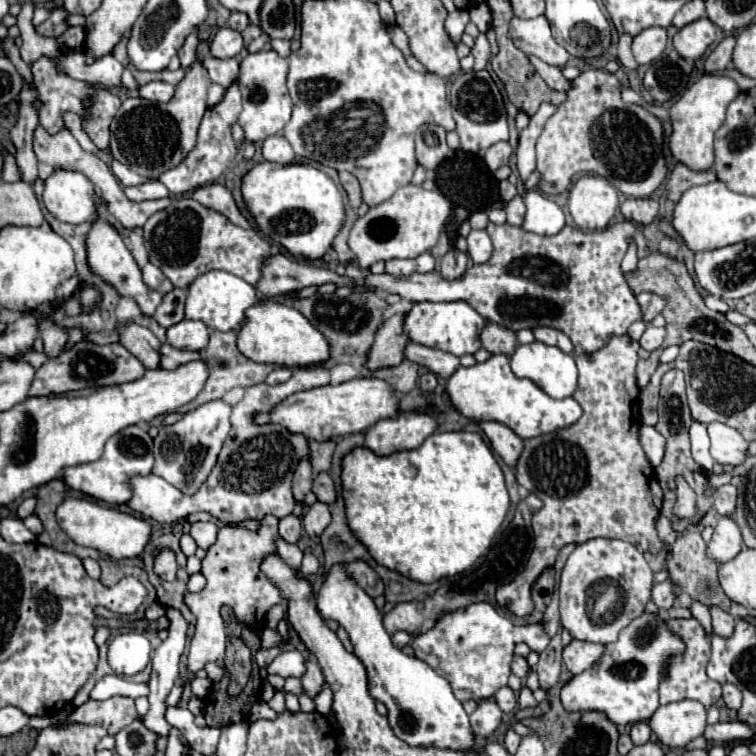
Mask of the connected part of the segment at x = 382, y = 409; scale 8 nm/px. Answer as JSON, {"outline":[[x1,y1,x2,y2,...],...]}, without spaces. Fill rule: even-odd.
{"outline":[[369,377,369,379,351,379,339,385,323,385,313,387,309,391,299,391,277,403,269,413,257,413,255,423,279,423,289,433,299,433,307,439,329,441,333,437,345,433,365,431,375,425,379,419,395,417,399,413,399,397,385,385,385,381]]}

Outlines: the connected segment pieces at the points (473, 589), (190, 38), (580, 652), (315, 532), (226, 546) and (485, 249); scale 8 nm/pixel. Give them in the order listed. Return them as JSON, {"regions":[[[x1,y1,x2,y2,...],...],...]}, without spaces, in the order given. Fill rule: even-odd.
{"regions":[[[529,495,527,499,523,499,513,515,513,521,509,523,509,527,501,533,501,541,495,543,491,547,491,551,487,553,483,565,475,565,471,571,463,573,461,577,457,577,455,581,447,581,445,585,441,585,433,597,427,597,425,601,413,601,413,603,397,603,393,611,389,611,383,617,383,625,387,629,389,635,393,635,395,631,407,631,409,635,419,635,425,633,433,627,433,623,437,619,441,619,445,613,455,611,459,607,467,607,471,603,491,603,495,605,495,591,499,585,505,585,507,581,511,581,513,575,517,575,517,571,523,571,527,557,529,557,529,525,531,525,531,515,541,507,541,499,537,495]],[[191,33,187,35,183,47,179,49,179,59,181,59,181,67,187,69,191,63,193,63,193,57,195,57,195,49,197,49,197,33]],[[571,641,569,647,563,649,563,663,573,675,583,673,585,669,593,667,597,661,601,661,605,651,605,645,595,643,583,643,583,641]],[[313,503,305,517,303,517,303,527,305,527,305,533,311,537,311,539,317,539,323,529,331,523,331,513,329,513,329,507,325,503]],[[221,527,217,541,209,547,207,557,203,559,203,577,207,579,207,585,199,593,187,593,185,603,189,605,191,613,197,617,195,623,195,635,191,639,189,647,189,669,197,673,203,669,205,663,223,661,225,653,225,625,221,617,221,607,229,605,233,607,239,621,245,621,247,625,255,629,265,627,265,613,271,605,281,603,279,589,273,587,273,583,259,571,261,559,275,549,273,531,259,529,259,531,247,531,237,527]],[[471,229,467,237,467,245,469,245,469,257,473,259,473,263,485,263,493,253,493,245,485,229,481,231]]]}

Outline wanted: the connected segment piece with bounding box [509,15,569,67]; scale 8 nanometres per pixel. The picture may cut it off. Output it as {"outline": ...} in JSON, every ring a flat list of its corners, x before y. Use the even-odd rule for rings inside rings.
{"outline":[[539,15,535,19,511,19,509,33,513,37,513,43,527,55,535,55,541,61,549,65,565,65,569,59,569,53,563,45,559,45,551,35,549,21]]}

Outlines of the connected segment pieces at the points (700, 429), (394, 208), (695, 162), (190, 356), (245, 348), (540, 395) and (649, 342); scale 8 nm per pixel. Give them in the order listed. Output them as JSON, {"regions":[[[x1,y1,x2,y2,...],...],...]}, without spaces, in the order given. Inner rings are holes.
{"regions":[[[693,423,691,429,691,453,693,453,693,459,705,469,705,471,711,471,711,467,715,465,711,453,709,453,709,435,705,431,705,425,701,423]],[[405,185,401,189,395,191,395,195,383,203,379,203,377,207,371,207,367,211,367,215,359,217,349,233,349,249,353,251,353,255,357,257,357,263,361,269,369,269,373,263,377,261,389,261,389,259,409,259,409,257,417,257,425,251,429,251,437,239,439,239,439,233,445,229,445,223,451,215,451,205,449,201,443,197,441,191,427,191,423,187,417,187,417,185]],[[703,75,669,109,673,125,673,133,669,135,669,151,679,163,687,165,691,171,709,171,713,167,713,137,723,125,727,105,737,95,739,87,733,79,721,75]],[[163,343,159,353,161,353,161,361,159,361,159,367,161,367,161,369,175,369,177,365,183,365,183,363,187,363,187,361,203,359,201,353,191,353,191,351,173,349,169,343]],[[261,299,245,311,245,323,237,331,239,351,257,363,277,363,285,367,307,367,329,357,329,343,309,321,291,305,277,299]],[[491,355,485,363,475,363,471,367,459,367,445,385,445,391,453,403,453,407,467,417,469,421,497,421,507,425,509,429,513,429,521,439,531,439,531,437,539,437,557,429,565,429,569,425,573,425,579,417,581,417,581,407,577,405,577,401,573,397,567,399,551,399,549,395,545,395,535,383,531,383,529,379,517,379,509,367,509,357,507,355]],[[649,325,641,337,641,347,647,349,647,351,655,351,663,345,663,339,665,339,665,329,663,327,653,327]]]}

